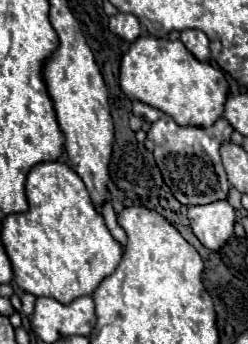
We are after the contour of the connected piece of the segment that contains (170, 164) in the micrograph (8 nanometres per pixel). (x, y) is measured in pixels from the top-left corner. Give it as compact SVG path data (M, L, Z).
M162 115L156 123L152 123L152 129L148 131L148 137L156 143L154 157L162 171L162 177L166 185L172 189L174 197L182 205L208 205L214 201L228 201L230 181L226 179L226 171L220 159L220 149L224 143L230 143L232 125L222 117L212 127L178 127L170 115Z

